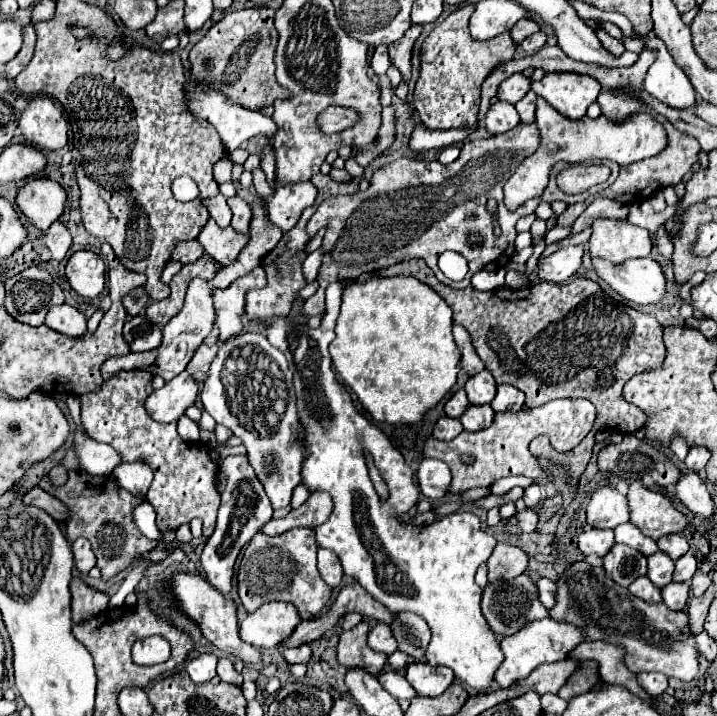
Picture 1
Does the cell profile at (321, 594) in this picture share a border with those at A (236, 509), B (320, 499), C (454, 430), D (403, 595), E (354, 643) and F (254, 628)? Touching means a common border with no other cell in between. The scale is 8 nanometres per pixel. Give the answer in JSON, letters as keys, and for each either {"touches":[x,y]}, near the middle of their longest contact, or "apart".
{"A":{"touches":[251,537]},"B":{"touches":[286,531]},"C":"apart","D":{"touches":[315,539]},"E":"apart","F":{"touches":[280,601]}}

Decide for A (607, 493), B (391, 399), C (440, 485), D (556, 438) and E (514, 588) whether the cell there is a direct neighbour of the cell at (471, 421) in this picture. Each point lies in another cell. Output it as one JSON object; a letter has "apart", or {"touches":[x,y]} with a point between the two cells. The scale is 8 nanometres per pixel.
{"A":"apart","B":"apart","C":"apart","D":{"touches":[482,428]},"E":"apart"}

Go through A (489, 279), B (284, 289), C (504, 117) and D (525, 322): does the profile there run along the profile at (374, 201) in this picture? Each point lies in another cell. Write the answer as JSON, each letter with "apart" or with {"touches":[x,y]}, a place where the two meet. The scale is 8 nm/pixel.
{"A":{"touches":[475,273]},"B":{"touches":[307,223]},"C":{"touches":[505,131]},"D":{"touches":[429,268]}}

